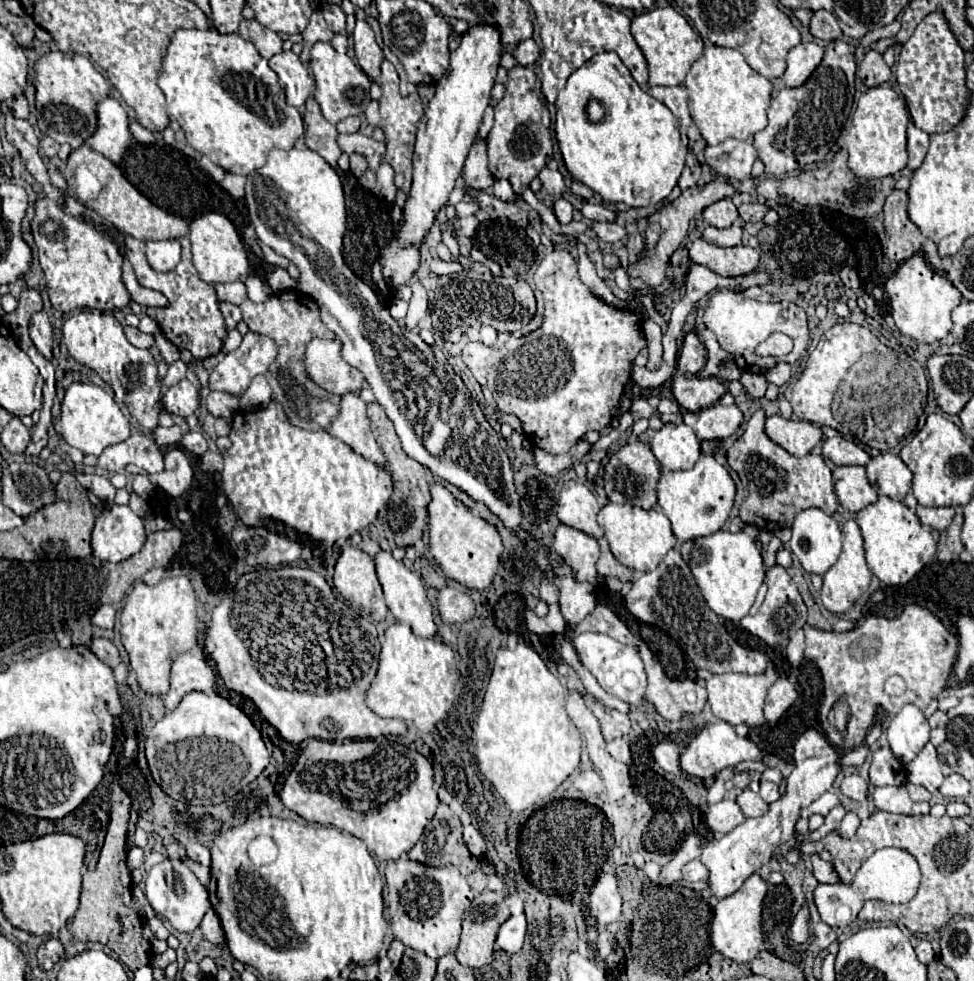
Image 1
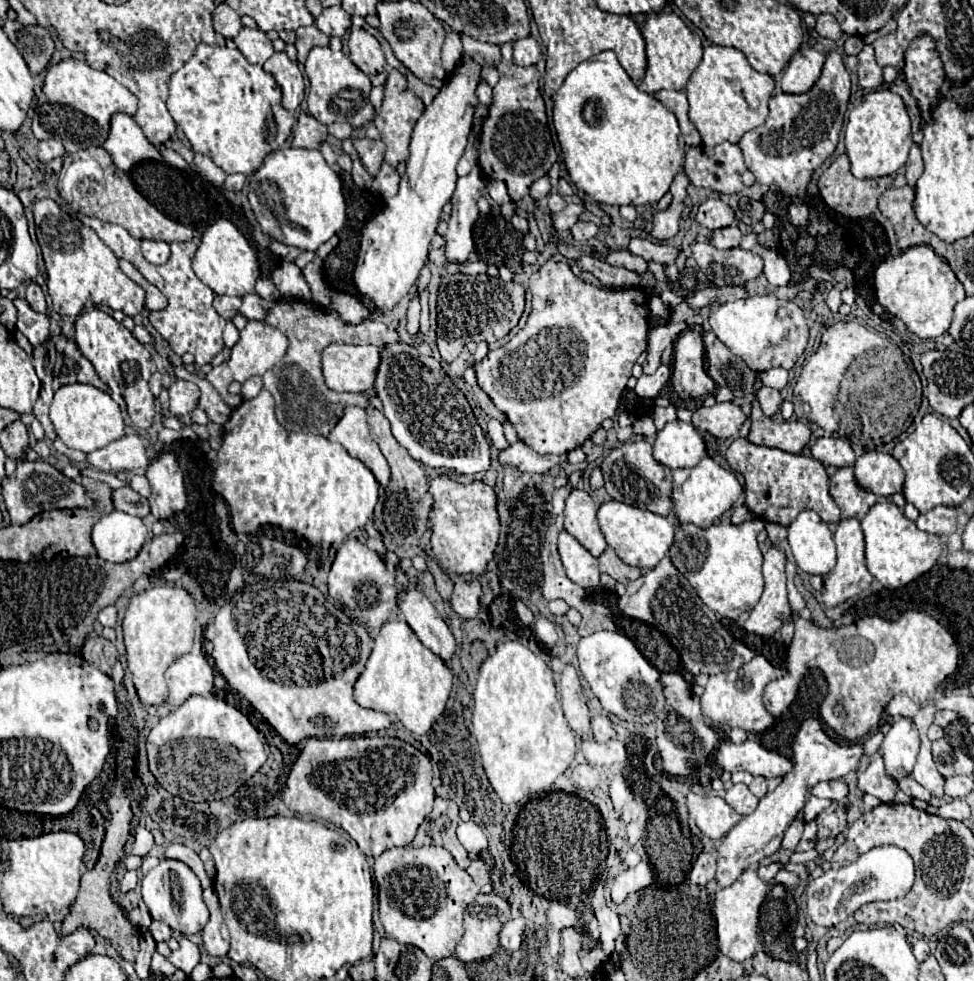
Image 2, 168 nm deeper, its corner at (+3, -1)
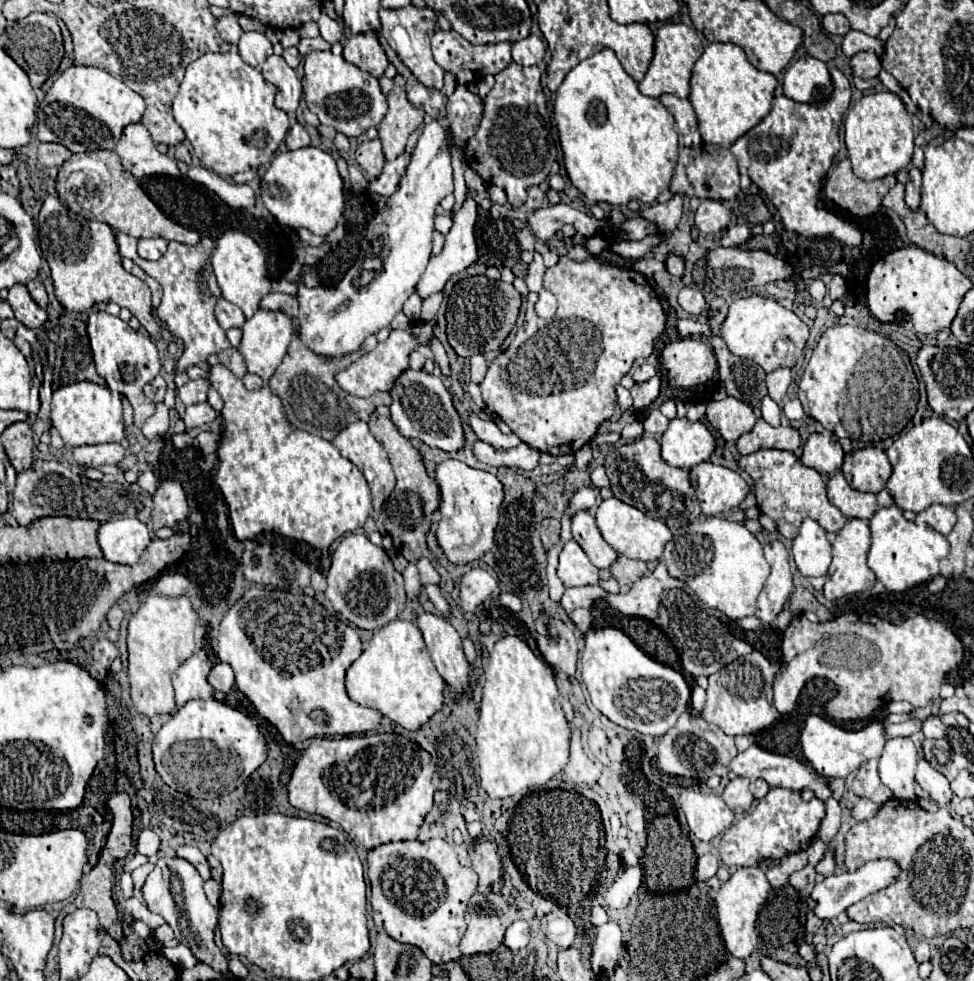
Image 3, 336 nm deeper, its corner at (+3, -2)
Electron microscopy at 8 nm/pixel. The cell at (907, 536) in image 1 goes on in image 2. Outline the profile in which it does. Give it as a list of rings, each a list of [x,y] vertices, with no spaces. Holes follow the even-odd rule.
[[[879,499],[865,519],[861,519],[865,533],[865,561],[869,573],[887,589],[905,587],[909,581],[927,573],[941,555],[941,539],[937,535],[919,531],[893,501]]]

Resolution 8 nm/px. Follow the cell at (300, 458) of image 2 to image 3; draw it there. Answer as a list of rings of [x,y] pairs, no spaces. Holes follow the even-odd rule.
[[[223,364],[211,366],[209,378],[211,386],[225,402],[225,432],[217,450],[219,468],[215,472],[215,484],[223,492],[229,506],[230,523],[239,540],[253,540],[257,534],[273,532],[307,542],[313,548],[329,548],[333,540],[365,524],[371,514],[371,490],[351,460],[343,458],[331,442],[291,426],[291,422],[287,422],[281,400],[271,392],[267,384],[251,392]]]

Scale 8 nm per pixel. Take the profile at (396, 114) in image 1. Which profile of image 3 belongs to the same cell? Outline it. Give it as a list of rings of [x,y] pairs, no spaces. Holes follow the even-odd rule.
[[[403,76],[393,78],[393,88],[387,96],[389,112],[377,126],[379,138],[383,142],[383,154],[387,160],[395,160],[405,152],[405,144],[409,134],[423,122],[425,112],[415,108],[405,96],[405,80]]]

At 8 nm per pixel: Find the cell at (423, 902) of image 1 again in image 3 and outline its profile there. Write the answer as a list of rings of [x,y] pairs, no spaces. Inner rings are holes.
[[[441,838],[427,842],[387,842],[367,852],[367,878],[371,882],[371,916],[375,924],[381,924],[385,932],[403,944],[413,944],[435,962],[459,960],[459,940],[465,934],[465,908],[469,898],[477,892],[477,874],[471,868],[459,864],[455,850]]]

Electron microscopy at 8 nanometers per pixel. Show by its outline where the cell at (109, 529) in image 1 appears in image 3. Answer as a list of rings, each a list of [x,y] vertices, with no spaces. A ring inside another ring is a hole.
[[[137,518],[111,520],[99,528],[99,546],[109,562],[135,564],[149,542],[149,530]]]

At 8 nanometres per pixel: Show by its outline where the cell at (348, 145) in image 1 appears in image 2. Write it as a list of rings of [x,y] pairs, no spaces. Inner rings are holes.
[[[353,139],[353,147],[357,149],[359,153],[359,159],[361,163],[367,167],[367,171],[371,175],[377,175],[381,163],[383,163],[383,155],[385,155],[385,145],[383,141],[373,141],[373,139]]]

